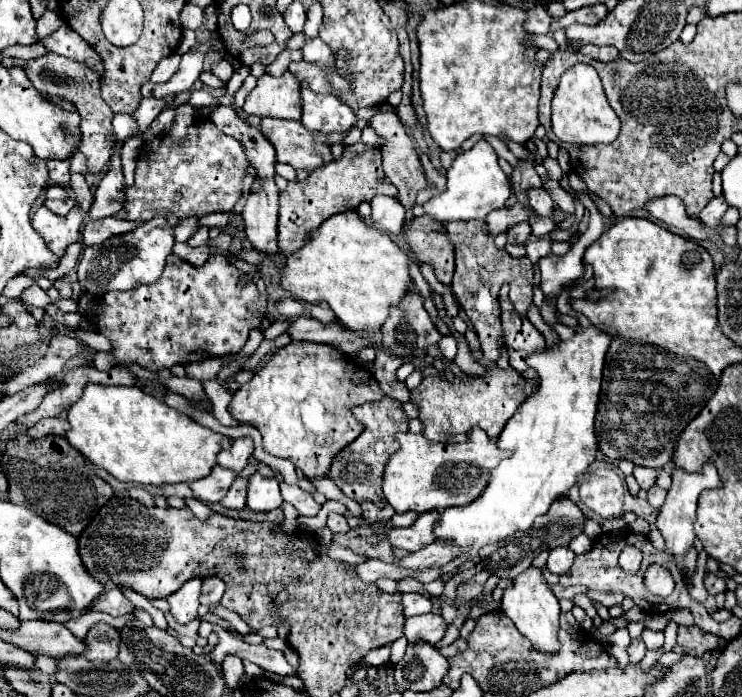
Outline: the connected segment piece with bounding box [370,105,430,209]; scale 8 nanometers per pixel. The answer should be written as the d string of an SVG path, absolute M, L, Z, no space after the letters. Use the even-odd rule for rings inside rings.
M374 105L372 109L376 111L376 115L372 117L370 127L374 127L374 131L376 131L382 139L386 139L386 145L382 147L384 173L386 173L386 177L398 187L398 201L400 201L406 209L412 209L414 203L416 203L416 193L418 193L420 189L430 187L430 183L428 183L426 177L424 177L424 169L422 169L420 161L418 161L418 153L416 153L416 149L412 147L412 139L408 137L408 133L406 133L404 125L400 123L398 115L396 115L394 111L382 113L378 105Z

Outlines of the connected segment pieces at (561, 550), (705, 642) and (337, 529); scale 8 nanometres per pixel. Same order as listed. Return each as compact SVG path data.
M556 547L550 551L546 567L554 575L564 575L572 567L572 561L574 561L574 553L568 547Z
M678 625L678 645L694 657L702 657L706 651L718 647L718 637L698 629L696 625Z
M330 513L328 515L328 529L332 533L348 533L350 531L350 527L346 523L346 517L338 515L338 513Z

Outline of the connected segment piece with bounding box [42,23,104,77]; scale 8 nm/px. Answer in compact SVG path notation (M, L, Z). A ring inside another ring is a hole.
M66 23L56 33L42 39L42 43L46 45L48 51L64 55L64 57L72 57L74 61L84 63L86 67L94 69L100 77L104 75L104 65L100 63L100 57L96 55L96 51L76 31L72 31Z

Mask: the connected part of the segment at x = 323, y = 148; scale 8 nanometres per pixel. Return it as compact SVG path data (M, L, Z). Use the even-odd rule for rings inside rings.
M268 117L262 121L260 131L274 145L278 161L290 163L294 169L314 171L334 159L328 139L324 135L316 137L314 133L308 133L300 121L276 121Z

